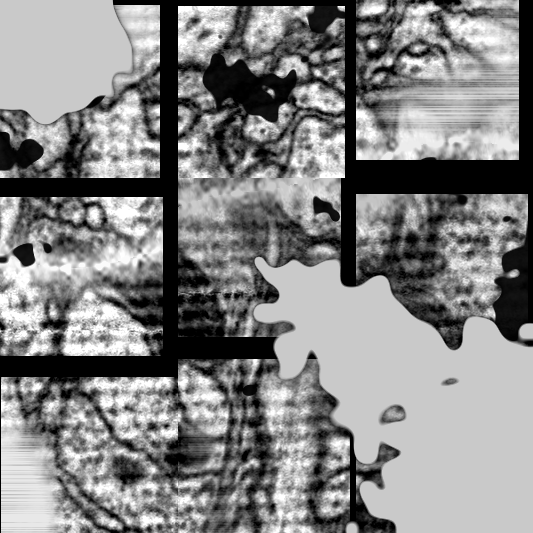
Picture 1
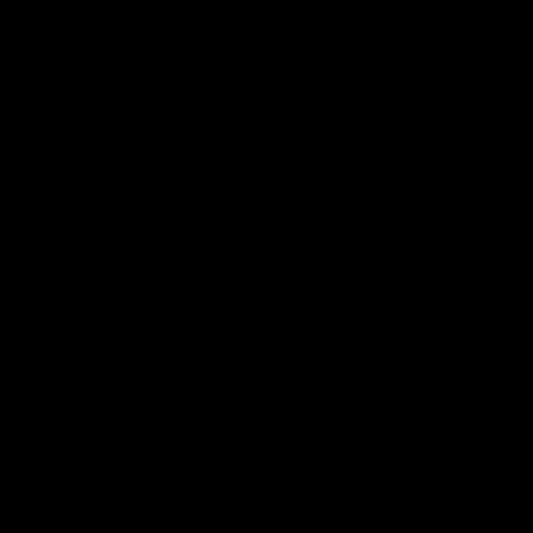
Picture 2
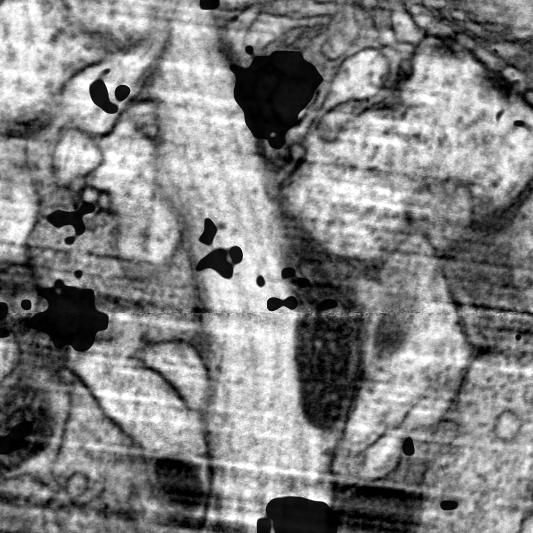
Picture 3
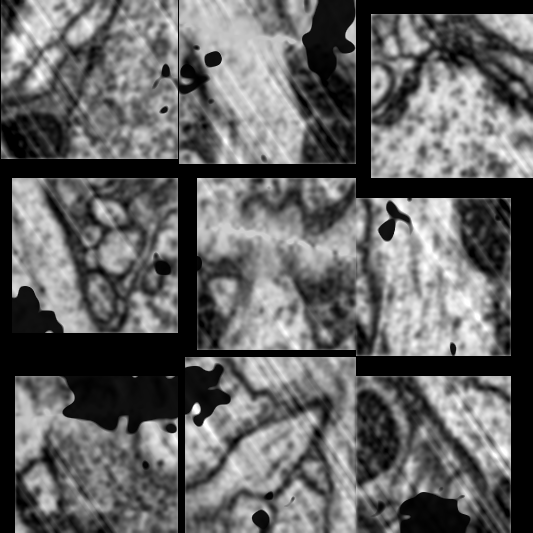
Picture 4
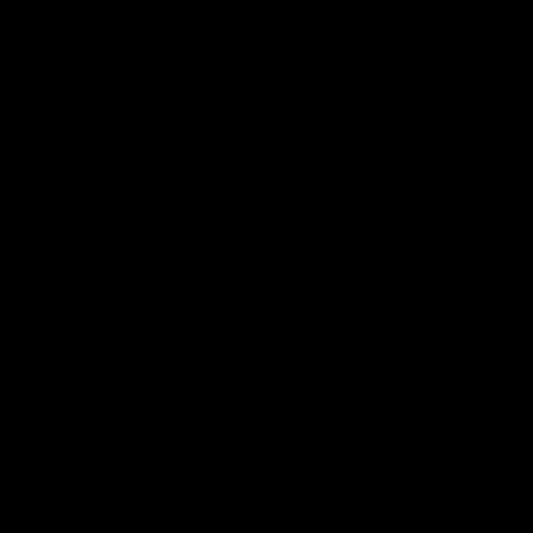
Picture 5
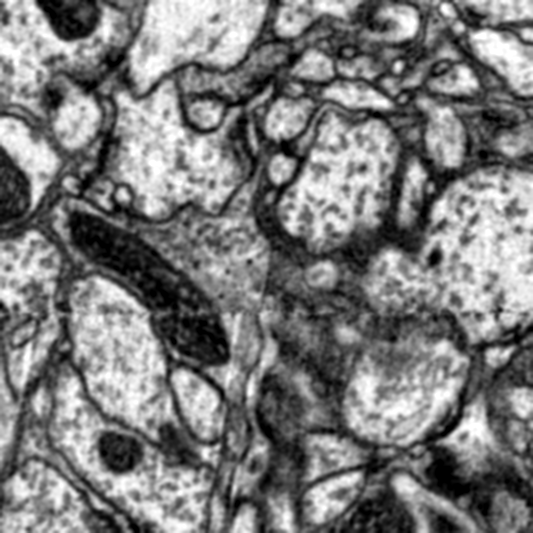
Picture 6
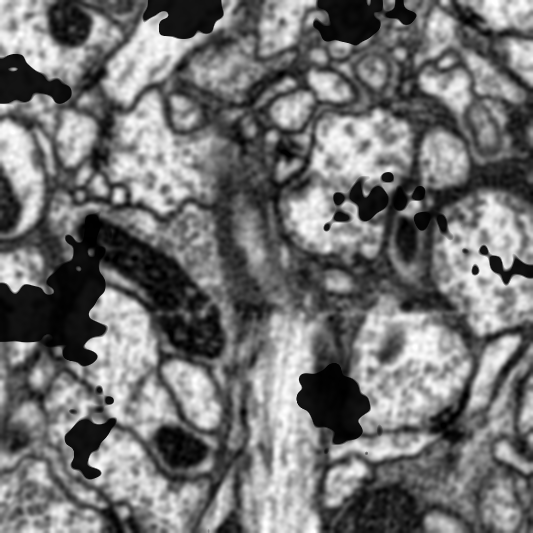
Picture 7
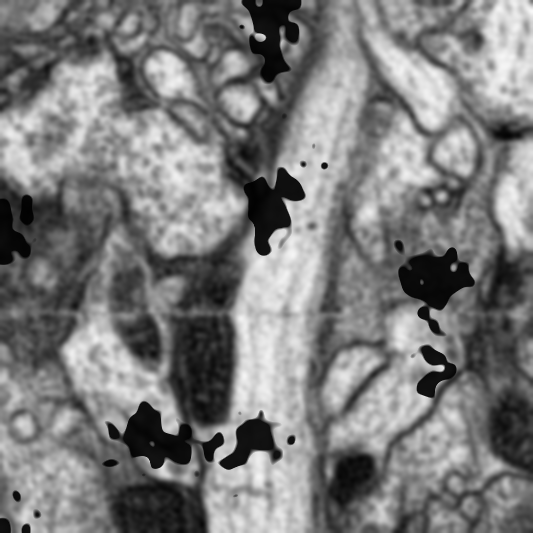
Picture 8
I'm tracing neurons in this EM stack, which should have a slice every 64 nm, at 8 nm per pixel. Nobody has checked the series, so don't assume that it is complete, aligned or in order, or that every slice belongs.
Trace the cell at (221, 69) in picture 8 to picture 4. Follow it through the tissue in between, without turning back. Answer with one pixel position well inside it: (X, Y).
(110, 213)

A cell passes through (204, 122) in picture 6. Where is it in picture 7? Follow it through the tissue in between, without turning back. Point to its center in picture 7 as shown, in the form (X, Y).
(185, 115)

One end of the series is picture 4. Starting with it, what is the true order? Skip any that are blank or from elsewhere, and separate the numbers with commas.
4, 3, 8, 7, 1, 6

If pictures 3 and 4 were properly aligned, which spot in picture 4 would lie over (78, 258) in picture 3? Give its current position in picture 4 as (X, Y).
(101, 456)

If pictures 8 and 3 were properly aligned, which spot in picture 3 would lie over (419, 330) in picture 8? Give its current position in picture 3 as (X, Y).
(113, 330)

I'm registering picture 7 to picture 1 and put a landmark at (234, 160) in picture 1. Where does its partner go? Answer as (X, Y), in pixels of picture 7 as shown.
(256, 152)

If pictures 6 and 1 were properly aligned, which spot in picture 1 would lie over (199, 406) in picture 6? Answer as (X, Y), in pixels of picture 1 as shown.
(204, 408)

